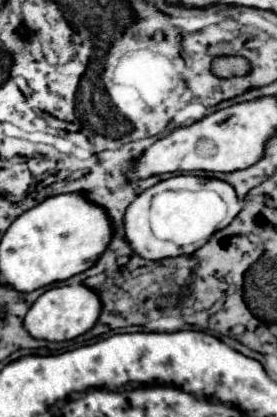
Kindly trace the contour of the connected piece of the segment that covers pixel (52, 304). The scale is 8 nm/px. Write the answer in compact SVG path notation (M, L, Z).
M78 284L78 286L56 286L46 290L28 310L24 316L24 328L32 338L38 340L48 340L48 342L64 342L64 340L74 340L76 336L88 332L98 316L100 316L100 298L94 290Z

